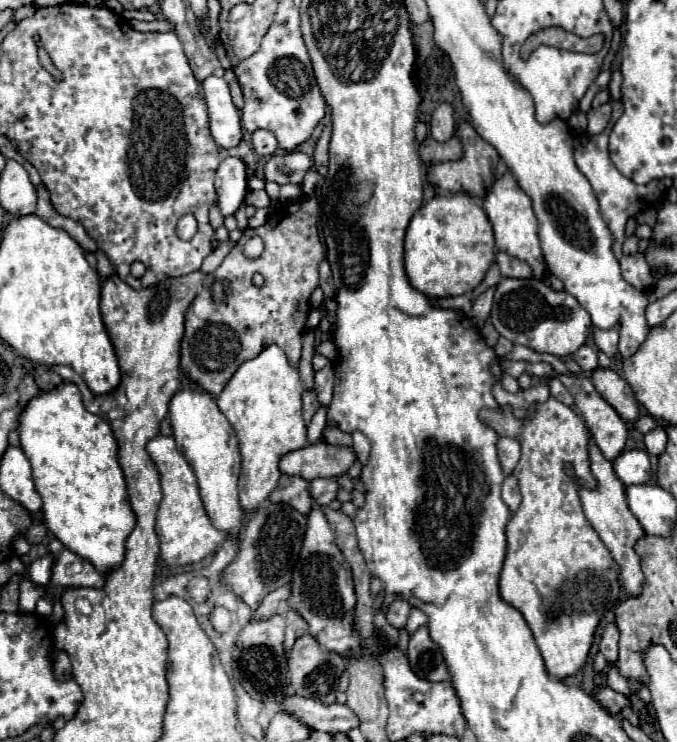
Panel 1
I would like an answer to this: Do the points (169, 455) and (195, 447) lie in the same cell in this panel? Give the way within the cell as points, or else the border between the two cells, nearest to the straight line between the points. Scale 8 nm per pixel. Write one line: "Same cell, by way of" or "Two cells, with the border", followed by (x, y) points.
Two cells, with the border (172, 436), (175, 438), (177, 447), (182, 451), (187, 463), (195, 471), (201, 499), (207, 510), (207, 515), (209, 515), (214, 525)

